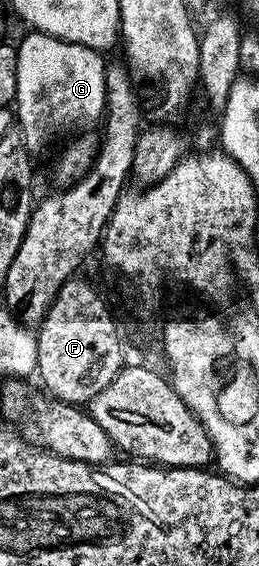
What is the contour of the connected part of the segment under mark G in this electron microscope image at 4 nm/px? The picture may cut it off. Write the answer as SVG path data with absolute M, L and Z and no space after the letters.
M27 33L27 38L22 43L17 43L18 59L16 60L16 126L22 132L22 139L31 155L38 153L49 144L53 138L66 134L69 130L82 132L94 121L101 119L106 112L106 68L107 59L97 50L81 46L75 42L65 42L62 38L39 34Z

